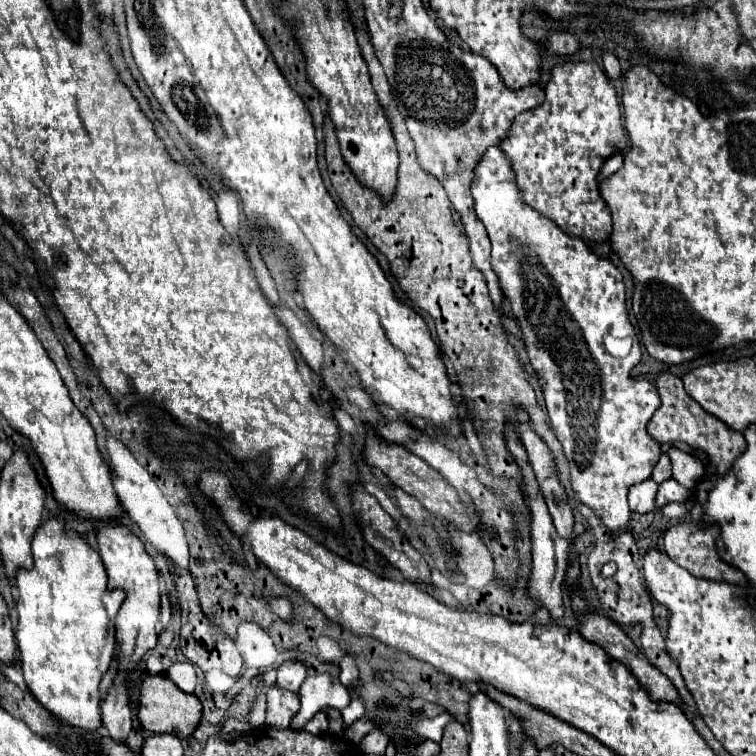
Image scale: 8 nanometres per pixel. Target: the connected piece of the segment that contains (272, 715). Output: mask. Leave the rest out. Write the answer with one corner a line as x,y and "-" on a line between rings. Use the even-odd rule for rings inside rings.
274,685
268,691
268,713
266,713
266,725
272,725
276,729
290,727
292,717
300,711
298,695
286,689
280,689

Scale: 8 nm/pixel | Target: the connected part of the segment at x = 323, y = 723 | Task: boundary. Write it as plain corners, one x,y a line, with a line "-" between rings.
316,713
316,715
304,725
304,729
310,731
310,733
316,733
316,735
326,733
326,731
328,731
328,719
326,719
326,715
324,715
324,713

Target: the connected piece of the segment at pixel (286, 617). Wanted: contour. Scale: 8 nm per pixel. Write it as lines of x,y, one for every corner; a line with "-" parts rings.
270,597
268,605
282,621
292,621
292,603
288,597

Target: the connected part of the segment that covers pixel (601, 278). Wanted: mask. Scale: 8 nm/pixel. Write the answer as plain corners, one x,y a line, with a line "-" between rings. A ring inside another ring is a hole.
490,147
486,151
486,155
480,159
480,165
476,167
476,177
472,181
472,197
474,197
474,207
476,207
476,215
478,219
484,223
486,231
488,231
488,237
490,237
490,243
492,243
492,269
494,273
498,275
498,279
502,281
502,291
506,295
506,299
510,301
512,305
512,311
516,315
516,321
524,333
524,343
526,343
526,349
528,349
528,357
530,357
530,363
532,367
536,369
536,375
538,375
538,381
540,381
540,387
544,391
544,401
546,401
546,409
548,409
548,415
552,419
552,429
558,437
558,441
562,443
564,447
564,455
570,463
570,477
572,477
572,489
574,489
574,495
578,497
578,501
582,501
584,505
588,505
600,519
602,523
612,529
612,531
624,531
628,525
630,525
630,509
628,509
628,503
626,503
626,495
628,495
628,489
630,485
634,483
640,483
644,479
650,479
652,475
652,469
654,465
658,463
660,459
660,445
652,441
652,437
648,437
648,431
646,431
646,425
654,413
654,405
660,405
660,399
658,399
658,393
656,393
656,387
654,385
648,385
648,381
636,381
636,379
630,379
630,369
634,365
640,363
642,359
642,351
640,351
640,341
636,339
636,331
634,327
630,325
628,321
628,311
626,311
626,297
624,297
624,283
622,283
622,275
620,271
608,261
608,259
602,259
598,257
582,239
576,239
576,237
568,237
566,233
562,233
556,225
552,225
548,221
548,217
540,217
540,213
534,213
534,209
528,209
524,207
524,201
520,197
520,191
516,187
516,181
514,181
514,173
512,173
512,167
506,163
506,157
504,153
500,153
498,147
-
610,333
610,335
616,335
616,337
632,337
632,349
626,357
622,359
616,359
612,357
606,349
604,349
604,335

